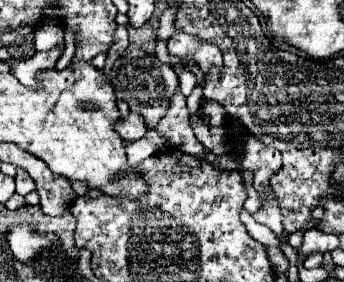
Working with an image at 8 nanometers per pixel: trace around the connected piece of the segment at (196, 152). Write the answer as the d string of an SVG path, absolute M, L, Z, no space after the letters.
M180 88L170 98L170 108L166 110L166 116L162 116L162 120L158 120L154 130L158 134L162 134L172 146L176 146L178 150L182 150L190 156L200 158L204 154L204 146L196 140L196 136L192 132L190 114L186 108L186 96L180 92Z

